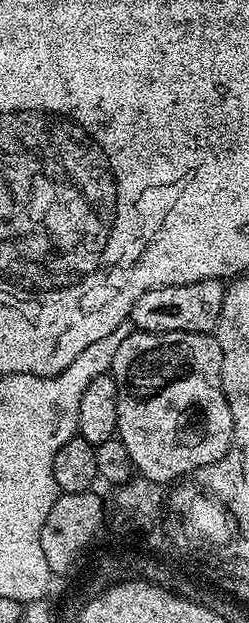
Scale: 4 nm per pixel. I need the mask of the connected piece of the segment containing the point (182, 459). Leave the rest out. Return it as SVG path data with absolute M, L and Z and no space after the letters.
M133 331L122 342L122 347L118 347L118 355L114 355L114 363L110 372L118 387L116 432L120 441L126 443L126 451L130 451L133 466L145 478L157 483L165 483L164 481L172 481L175 477L182 476L183 473L191 475L210 463L218 463L218 459L222 459L222 455L226 455L232 438L232 416L230 415L230 403L226 403L226 395L222 391L222 351L212 333L142 333Z

